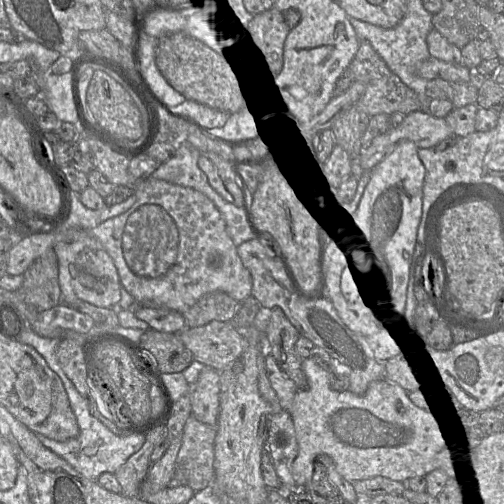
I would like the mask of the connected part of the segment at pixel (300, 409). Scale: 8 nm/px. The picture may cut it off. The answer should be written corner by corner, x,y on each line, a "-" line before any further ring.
320,357
303,359
302,369
306,375
308,386
296,393
290,415
292,417
298,442
298,455
292,465
292,474
297,489
305,489
310,482
314,463
321,454
328,455
334,462
337,472
347,481
385,477
395,481
407,482
415,477
426,477
437,471
440,455
449,438
450,432
436,417
419,411
400,388
385,380
373,381
362,395
349,390
332,389
332,376
327,365

